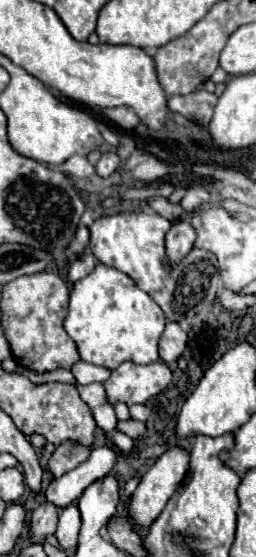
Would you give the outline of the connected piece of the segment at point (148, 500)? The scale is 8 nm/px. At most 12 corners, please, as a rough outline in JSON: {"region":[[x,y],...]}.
{"region":[[182,446],[166,450],[142,476],[130,518],[148,528],[188,472]]}

